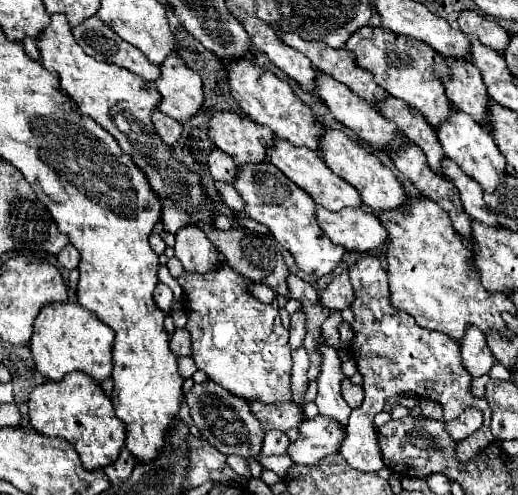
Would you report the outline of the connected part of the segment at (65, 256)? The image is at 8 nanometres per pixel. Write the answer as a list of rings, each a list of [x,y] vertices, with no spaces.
[[[67,245],[59,255],[57,255],[59,265],[63,265],[65,269],[75,269],[79,263],[79,251],[73,245]]]

